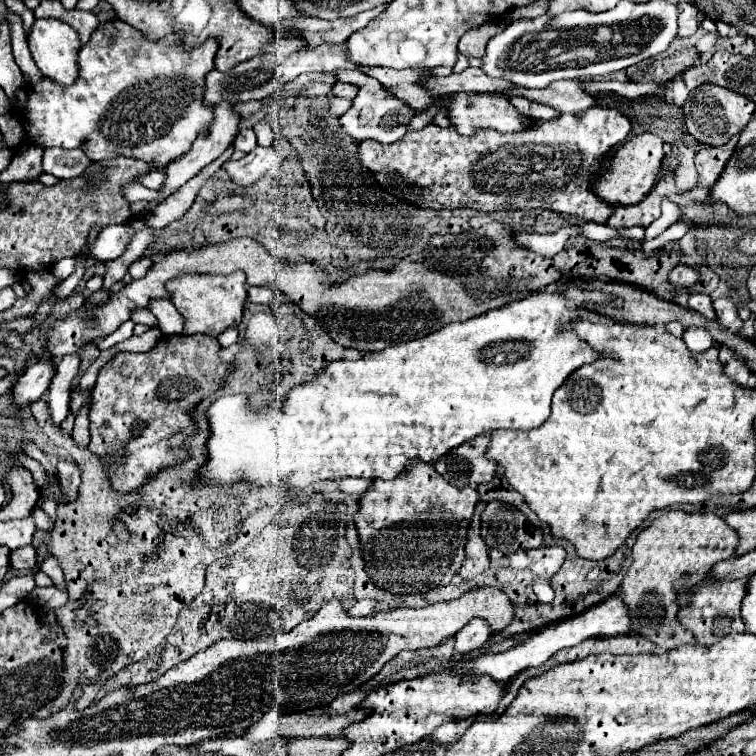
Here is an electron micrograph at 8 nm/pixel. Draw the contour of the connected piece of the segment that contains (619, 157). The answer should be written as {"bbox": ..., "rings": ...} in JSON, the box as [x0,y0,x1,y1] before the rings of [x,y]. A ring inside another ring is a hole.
{"bbox":[596,134,664,206],"rings":[[[640,134],[630,144],[618,146],[610,166],[604,170],[602,178],[596,182],[596,194],[602,200],[606,200],[610,204],[620,204],[620,206],[630,206],[630,204],[642,202],[644,196],[650,192],[650,188],[658,180],[660,164],[664,158],[662,146],[664,146],[664,142],[654,134]]]}

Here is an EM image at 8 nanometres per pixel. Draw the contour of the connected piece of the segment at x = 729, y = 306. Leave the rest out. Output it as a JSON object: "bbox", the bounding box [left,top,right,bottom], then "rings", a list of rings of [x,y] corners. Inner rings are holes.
{"bbox":[714,296,742,332],"rings":[[[722,296],[718,300],[714,300],[714,310],[716,310],[716,316],[718,320],[724,322],[724,328],[728,328],[730,332],[738,332],[742,328],[742,320],[738,316],[738,310],[736,310],[736,304],[732,298],[728,296]]]}

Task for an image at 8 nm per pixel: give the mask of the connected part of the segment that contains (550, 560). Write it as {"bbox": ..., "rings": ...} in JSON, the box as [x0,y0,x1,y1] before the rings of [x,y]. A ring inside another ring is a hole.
{"bbox":[526,546,566,598],"rings":[[[540,546],[536,550],[528,550],[526,552],[530,558],[530,570],[534,572],[534,592],[538,594],[538,598],[548,598],[554,596],[552,592],[552,576],[560,570],[564,558],[566,558],[566,550],[562,546]]]}

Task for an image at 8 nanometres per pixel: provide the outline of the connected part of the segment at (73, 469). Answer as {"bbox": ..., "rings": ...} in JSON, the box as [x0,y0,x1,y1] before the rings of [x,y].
{"bbox":[58,460,80,502],"rings":[[[60,460],[58,462],[58,478],[62,482],[62,492],[66,494],[66,500],[74,502],[76,496],[78,496],[78,488],[80,488],[80,470],[78,470],[78,464]]]}

